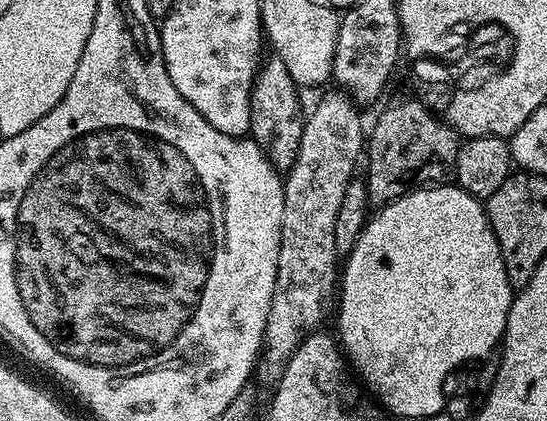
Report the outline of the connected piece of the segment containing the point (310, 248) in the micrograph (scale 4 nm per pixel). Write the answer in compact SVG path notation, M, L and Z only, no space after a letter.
M334 91L327 93L312 112L308 113L300 141L299 156L295 156L295 164L283 178L285 183L283 224L279 240L279 264L275 272L275 292L271 296L265 335L261 340L261 352L255 367L256 377L259 376L261 381L269 384L276 384L281 379L286 364L299 348L299 344L320 327L317 325L321 322L325 301L328 300L332 290L334 293L339 272L339 252L335 248L335 216L339 216L339 204L343 204L343 192L347 192L347 184L355 177L356 170L353 169L356 168L360 158L362 161L365 128L361 126L356 103L342 91Z

